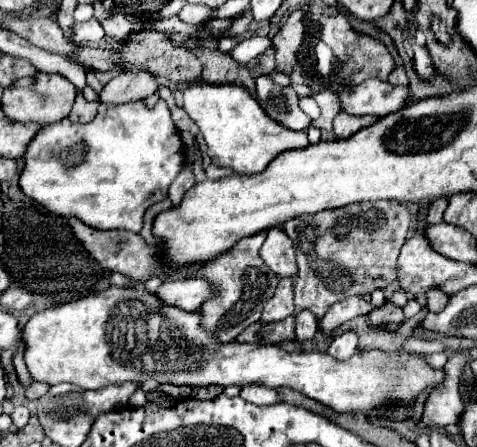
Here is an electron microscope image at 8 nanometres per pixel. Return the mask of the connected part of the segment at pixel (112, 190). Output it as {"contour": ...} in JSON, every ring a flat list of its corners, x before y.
{"contour":[[162,98,152,110,146,108,144,100,118,106,100,102,96,118,88,124,76,124,70,118,64,118,56,124,48,124,48,128,42,128,28,144,24,160,26,164,20,174,22,192,42,204,52,214,80,218,90,228,140,232,144,212,152,204,162,202,166,198,168,186,184,168,186,146]]}

